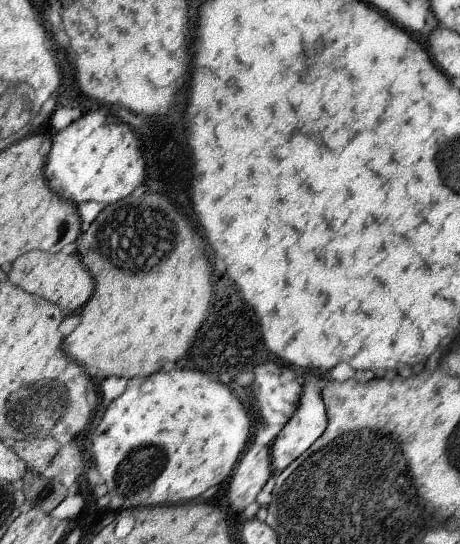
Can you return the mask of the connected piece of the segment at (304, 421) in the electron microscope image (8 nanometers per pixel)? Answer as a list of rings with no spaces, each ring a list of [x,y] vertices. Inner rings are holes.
[[[307,374],[304,377],[304,392],[299,408],[286,425],[283,426],[278,436],[270,443],[271,469],[274,474],[280,474],[284,468],[288,468],[300,454],[304,454],[326,430],[327,416],[325,402],[323,401],[322,389],[324,384],[314,374]]]

